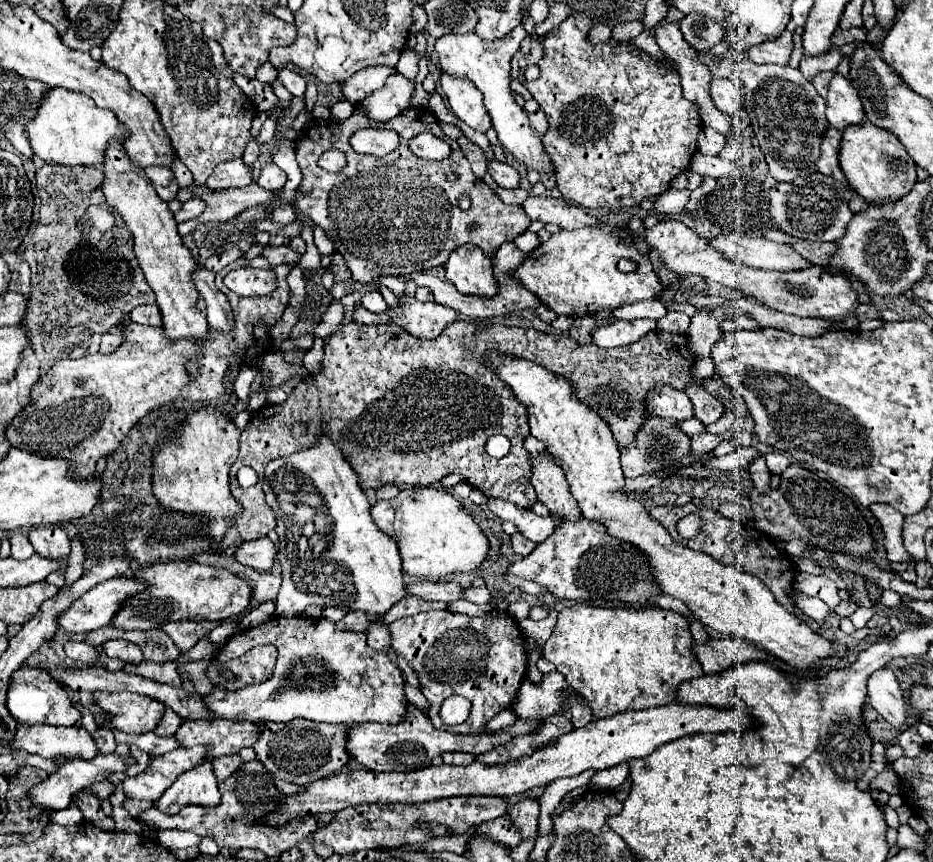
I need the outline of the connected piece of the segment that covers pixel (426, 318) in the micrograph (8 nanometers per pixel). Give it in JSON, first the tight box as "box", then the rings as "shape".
{"box":[351,294,459,340],"shape":[[[401,294],[397,306],[385,312],[369,312],[363,306],[357,306],[351,314],[353,322],[359,324],[391,324],[419,340],[435,340],[449,324],[459,320],[459,314],[437,302],[417,302],[417,298]]]}

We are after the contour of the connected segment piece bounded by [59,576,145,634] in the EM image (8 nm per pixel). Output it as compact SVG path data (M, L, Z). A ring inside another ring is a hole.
M125 576L101 582L59 616L59 626L69 634L87 634L103 628L111 622L111 616L117 612L121 602L143 588L145 584Z

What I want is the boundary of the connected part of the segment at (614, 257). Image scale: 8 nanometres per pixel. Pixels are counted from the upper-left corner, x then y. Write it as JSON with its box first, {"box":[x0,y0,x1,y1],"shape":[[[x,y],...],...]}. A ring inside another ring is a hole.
{"box":[513,212,663,318],"shape":[[[607,212],[601,216],[601,226],[585,226],[579,230],[559,230],[551,238],[539,244],[527,256],[517,270],[513,270],[513,280],[531,290],[547,308],[555,314],[579,318],[591,316],[595,312],[613,312],[619,306],[635,304],[641,300],[655,300],[663,292],[663,284],[653,270],[647,254],[639,252],[633,242],[617,238],[621,230],[629,224],[627,212]],[[621,258],[635,260],[639,268],[631,274],[619,272],[617,264]]]}

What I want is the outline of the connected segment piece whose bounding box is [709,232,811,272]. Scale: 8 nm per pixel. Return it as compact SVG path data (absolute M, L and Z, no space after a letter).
M723 234L709 240L709 244L725 254L733 262L741 262L751 268L761 270L801 270L811 266L803 256L799 256L789 244L777 244L765 238L751 238L747 234Z

